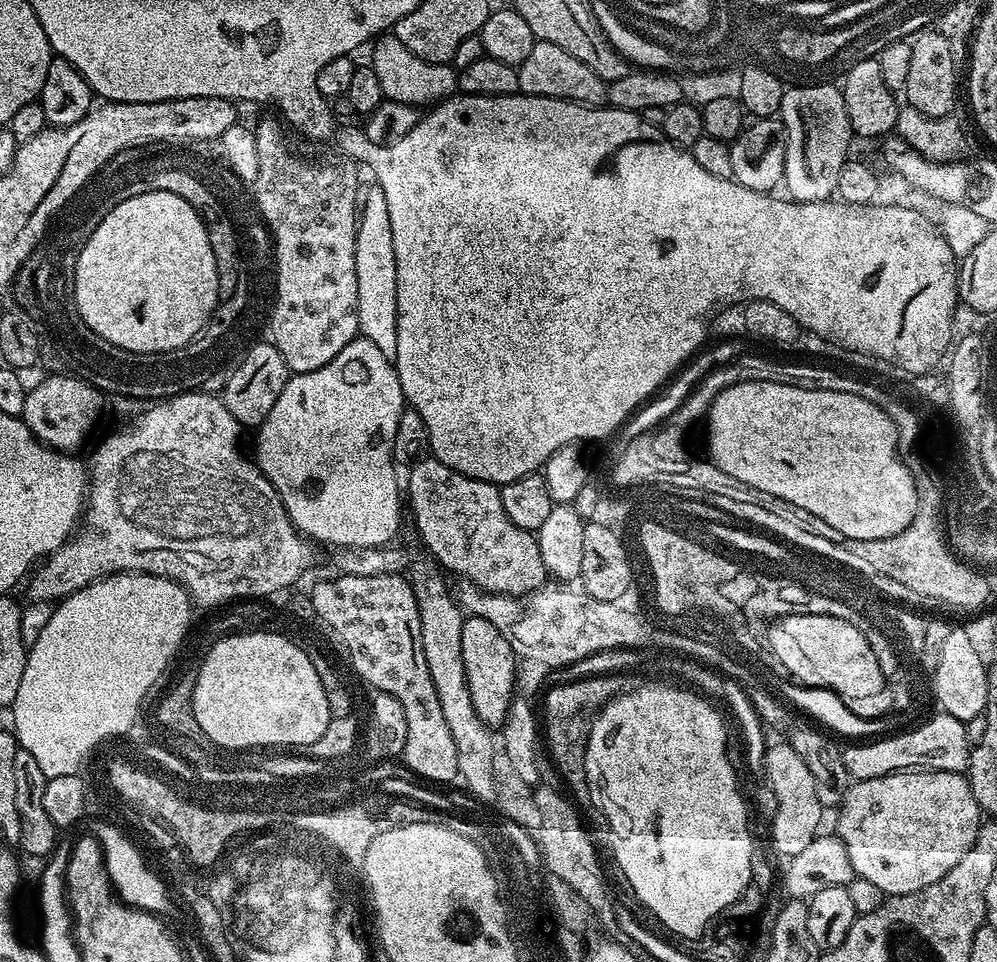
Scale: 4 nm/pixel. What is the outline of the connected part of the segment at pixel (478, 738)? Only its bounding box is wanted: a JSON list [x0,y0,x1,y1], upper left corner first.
[410,559,498,802]

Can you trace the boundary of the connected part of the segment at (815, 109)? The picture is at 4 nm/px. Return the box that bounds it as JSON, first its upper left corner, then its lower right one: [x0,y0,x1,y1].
[779,82,854,202]

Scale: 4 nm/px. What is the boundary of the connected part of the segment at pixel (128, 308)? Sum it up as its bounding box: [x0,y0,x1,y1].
[76,192,219,354]

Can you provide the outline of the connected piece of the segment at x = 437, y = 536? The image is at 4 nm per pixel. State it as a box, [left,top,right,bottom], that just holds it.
[406,458,549,596]

